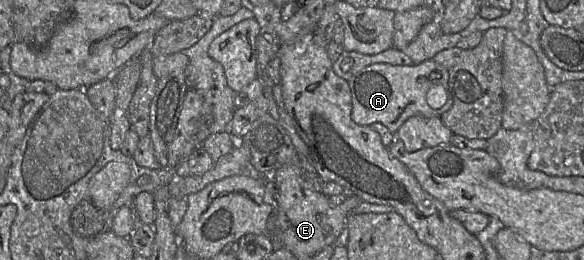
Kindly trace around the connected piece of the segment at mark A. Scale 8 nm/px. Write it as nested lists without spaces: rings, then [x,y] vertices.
[[[433,59],[412,65],[371,64],[348,81],[352,120],[358,125],[367,126],[379,122],[392,133],[397,133],[400,126],[412,116],[440,117],[453,104],[448,79],[447,68]]]

